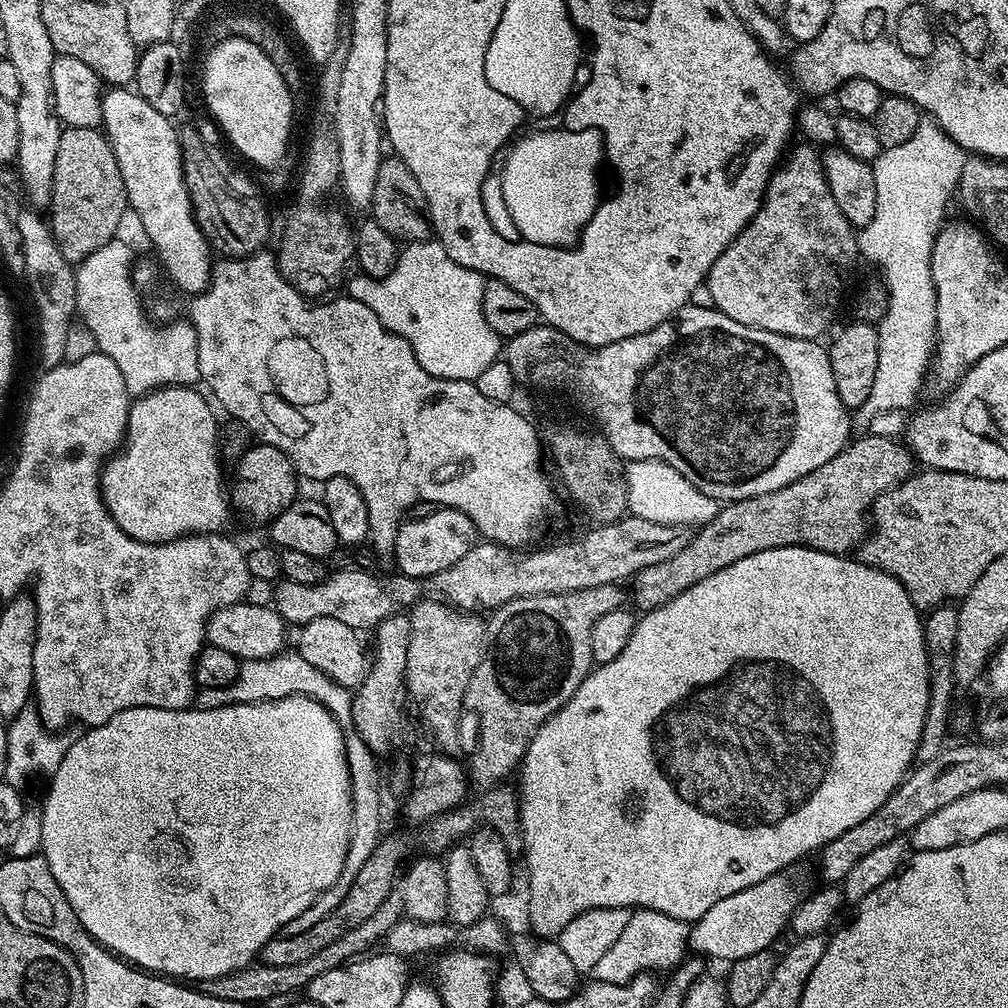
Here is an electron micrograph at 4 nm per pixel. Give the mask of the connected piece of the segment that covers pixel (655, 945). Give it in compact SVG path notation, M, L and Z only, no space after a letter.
M649 908L633 911L622 934L615 939L614 946L594 963L590 971L591 979L611 984L628 984L641 974L660 974L663 968L671 970L685 959L689 949L689 931L689 921L670 918L670 914L662 914Z

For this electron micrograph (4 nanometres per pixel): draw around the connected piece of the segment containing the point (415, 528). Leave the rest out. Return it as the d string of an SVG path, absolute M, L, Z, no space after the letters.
M433 510L428 516L408 518L401 523L394 537L394 561L404 576L433 576L458 562L472 548L478 533L472 519L461 512Z

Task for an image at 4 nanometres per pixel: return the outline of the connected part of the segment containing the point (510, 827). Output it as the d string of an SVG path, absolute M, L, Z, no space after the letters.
M497 786L491 791L485 791L482 796L484 801L481 804L464 802L451 808L449 812L439 812L437 816L431 816L424 823L415 825L414 830L408 830L412 832L400 832L397 836L385 835L378 842L374 854L370 854L370 858L366 858L362 870L358 870L358 874L354 874L354 882L350 886L350 890L346 890L342 902L338 902L338 906L334 910L330 910L330 914L326 914L326 918L322 918L322 922L314 922L314 926L306 926L299 930L289 931L287 934L273 936L271 940L266 942L266 946L262 946L258 957L259 963L270 966L297 965L298 962L313 957L318 950L325 949L336 938L342 938L342 934L345 934L346 931L365 922L366 918L374 914L374 910L377 910L378 906L386 901L401 875L402 865L413 855L413 853L411 854L412 848L417 848L417 853L439 857L448 852L453 845L467 841L468 837L483 825L485 828L492 828L495 832L500 833L509 852L519 853L522 841L520 839L518 792L515 787L504 787L506 786Z

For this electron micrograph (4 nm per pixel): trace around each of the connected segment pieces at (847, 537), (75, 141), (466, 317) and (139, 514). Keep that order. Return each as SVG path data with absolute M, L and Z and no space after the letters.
M857 435L855 439L849 443L844 451L839 452L834 458L830 458L830 462L826 462L826 466L818 466L818 470L814 470L810 474L806 474L801 480L795 480L790 486L786 486L782 490L774 490L770 494L758 494L754 498L746 498L745 500L733 500L725 503L720 509L720 513L716 515L708 524L703 525L699 529L700 532L689 539L688 544L682 549L678 550L678 554L674 554L674 558L666 558L666 562L658 562L658 566L646 566L641 572L637 572L635 576L631 577L630 585L632 584L632 592L630 588L630 596L636 599L636 604L640 610L651 610L662 606L666 602L670 602L678 594L682 594L682 590L690 590L690 586L694 586L698 582L702 582L702 578L710 578L710 574L718 574L718 570L726 570L726 566L734 566L734 562L738 562L742 558L750 558L750 554L758 554L762 550L770 550L771 548L786 548L789 546L803 546L806 548L817 548L820 552L833 552L835 556L843 556L851 553L863 541L866 533L870 528L870 513L872 506L876 499L884 492L890 491L895 484L901 484L902 481L907 480L909 476L913 475L914 457L903 443L895 444L888 436L860 436Z
M65 127L59 139L58 156L54 163L54 178L53 178L53 192L50 203L50 227L52 230L52 237L58 242L58 246L62 250L62 258L66 258L69 264L79 266L84 259L89 258L90 254L98 250L99 247L106 246L111 240L117 239L120 228L120 219L123 218L124 212L129 211L128 195L126 194L126 186L122 182L122 170L118 170L118 162L114 158L114 150L111 144L108 143L107 135L100 128L70 128Z
M429 238L417 240L403 245L394 270L386 278L375 280L363 274L349 282L347 295L358 302L370 306L374 314L396 336L406 338L416 351L422 370L430 375L447 380L471 380L475 382L478 374L486 370L501 355L502 337L490 330L490 322L486 322L486 314L482 314L482 294L484 293L485 277L474 270L466 270L466 266L458 266L450 254L440 245L439 240Z
M161 386L155 391L145 393L144 396L135 397L128 410L128 428L124 432L122 447L105 460L104 467L100 469L100 496L104 499L104 505L114 518L114 522L118 522L120 529L138 542L165 544L193 534L220 534L225 531L224 527L228 524L228 515L233 515L234 508L230 503L226 480L224 484L224 468L220 465L220 428L216 425L215 414L212 413L213 405L206 399L203 391L195 391L198 390L192 386Z

